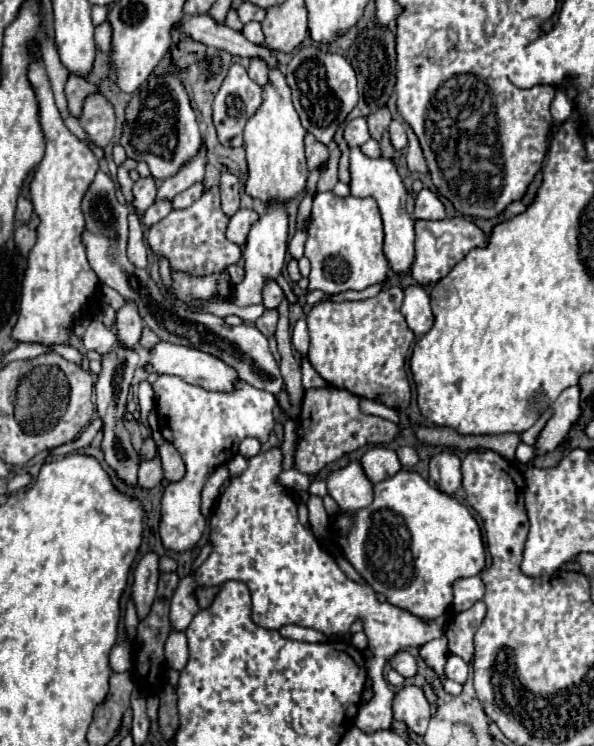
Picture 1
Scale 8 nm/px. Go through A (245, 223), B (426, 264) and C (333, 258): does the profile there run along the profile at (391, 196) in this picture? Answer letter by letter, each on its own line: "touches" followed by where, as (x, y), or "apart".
A: apart
B: touches (414, 245)
C: touches (382, 224)

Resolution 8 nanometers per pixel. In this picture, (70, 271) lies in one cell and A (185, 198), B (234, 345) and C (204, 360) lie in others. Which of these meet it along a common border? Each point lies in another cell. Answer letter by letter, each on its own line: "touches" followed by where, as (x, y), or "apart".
A: apart
B: touches (84, 231)
C: apart

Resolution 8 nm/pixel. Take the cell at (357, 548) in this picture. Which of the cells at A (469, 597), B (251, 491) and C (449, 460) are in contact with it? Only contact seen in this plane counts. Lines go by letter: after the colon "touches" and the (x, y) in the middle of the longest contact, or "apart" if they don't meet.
A: touches (452, 587)
B: touches (414, 613)
C: touches (437, 487)

